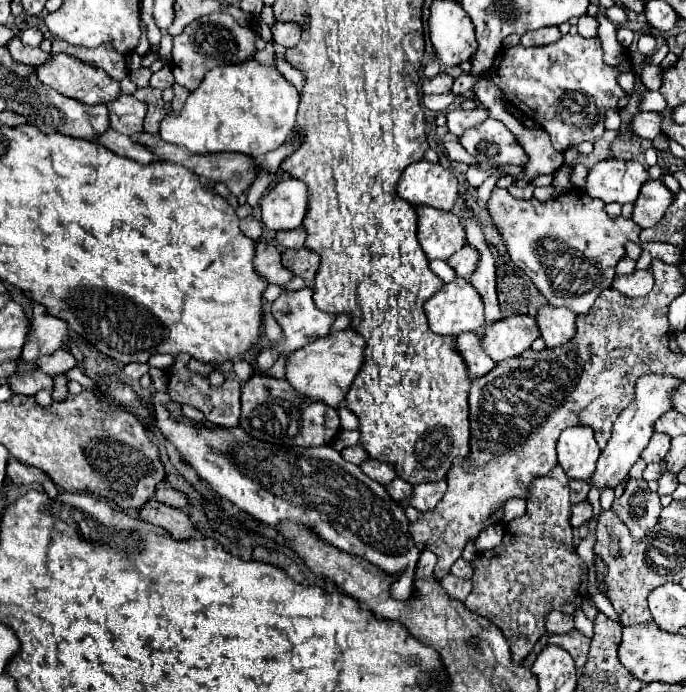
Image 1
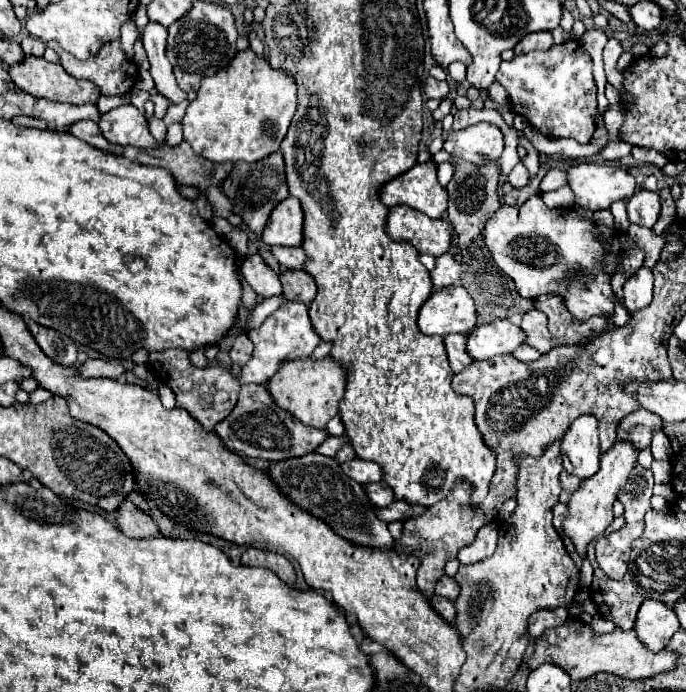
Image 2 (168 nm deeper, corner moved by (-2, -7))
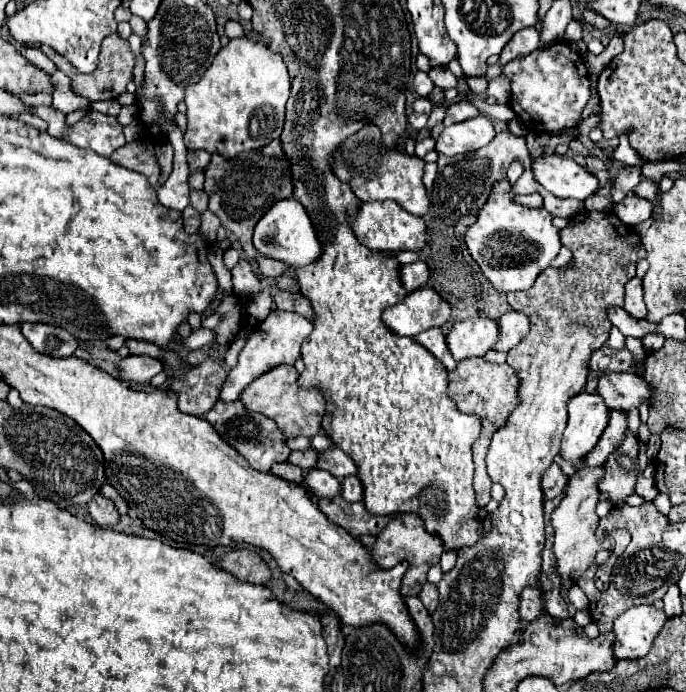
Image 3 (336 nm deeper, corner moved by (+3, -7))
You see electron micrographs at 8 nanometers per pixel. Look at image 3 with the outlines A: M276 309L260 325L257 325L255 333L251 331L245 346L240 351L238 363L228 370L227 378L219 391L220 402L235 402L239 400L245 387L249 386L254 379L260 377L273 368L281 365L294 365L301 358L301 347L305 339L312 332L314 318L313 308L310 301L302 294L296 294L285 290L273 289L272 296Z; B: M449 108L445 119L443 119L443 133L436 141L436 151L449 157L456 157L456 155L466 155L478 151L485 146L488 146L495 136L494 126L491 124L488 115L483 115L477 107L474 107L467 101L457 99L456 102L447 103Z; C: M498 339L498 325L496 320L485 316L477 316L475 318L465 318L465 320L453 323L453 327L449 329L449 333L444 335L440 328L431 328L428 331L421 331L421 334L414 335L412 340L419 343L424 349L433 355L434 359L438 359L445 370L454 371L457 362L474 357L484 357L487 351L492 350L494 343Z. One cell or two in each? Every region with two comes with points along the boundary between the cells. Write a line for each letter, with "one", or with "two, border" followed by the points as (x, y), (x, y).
A: two, border (275, 309), (296, 312), (311, 322)
B: two, border (480, 113), (462, 120), (445, 126)
C: two, border (445, 335), (446, 347), (457, 361)

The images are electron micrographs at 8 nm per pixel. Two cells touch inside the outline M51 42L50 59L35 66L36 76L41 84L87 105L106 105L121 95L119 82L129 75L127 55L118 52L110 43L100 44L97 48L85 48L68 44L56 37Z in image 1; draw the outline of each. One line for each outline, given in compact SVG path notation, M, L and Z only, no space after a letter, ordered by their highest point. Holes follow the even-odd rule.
M56 37L51 42L51 55L63 53L73 56L84 64L91 64L99 70L104 70L108 76L118 82L129 75L127 55L118 52L110 43L100 44L97 48L85 48L68 44Z
M68 54L51 55L47 62L35 66L35 73L41 84L49 86L63 96L74 98L87 105L106 105L121 95L120 83L108 76L107 72L99 70L91 64L84 64L84 62L73 56L68 56Z

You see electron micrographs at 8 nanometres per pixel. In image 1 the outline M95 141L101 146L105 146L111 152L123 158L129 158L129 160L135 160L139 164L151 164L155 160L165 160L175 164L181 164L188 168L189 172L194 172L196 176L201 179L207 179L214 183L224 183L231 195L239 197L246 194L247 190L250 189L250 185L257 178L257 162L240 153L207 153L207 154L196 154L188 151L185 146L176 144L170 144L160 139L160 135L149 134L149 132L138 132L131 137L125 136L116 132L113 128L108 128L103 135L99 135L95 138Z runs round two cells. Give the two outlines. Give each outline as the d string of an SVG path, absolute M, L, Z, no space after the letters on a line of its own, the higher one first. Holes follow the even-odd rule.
M108 128L108 131L95 138L95 141L114 152L114 154L129 158L129 160L135 160L139 164L151 164L151 162L159 160L144 145L137 144L131 137L120 134L113 128Z
M138 132L131 136L131 139L137 144L144 145L145 148L148 148L148 150L160 160L181 164L188 168L189 172L194 172L196 176L201 177L201 179L207 179L214 183L223 182L229 192L231 192L231 195L235 197L246 194L247 190L250 189L250 185L254 182L254 179L257 178L258 164L254 159L249 158L249 156L245 154L230 152L196 154L188 151L188 148L185 146L164 142L164 140L160 139L160 135L149 134L149 132Z

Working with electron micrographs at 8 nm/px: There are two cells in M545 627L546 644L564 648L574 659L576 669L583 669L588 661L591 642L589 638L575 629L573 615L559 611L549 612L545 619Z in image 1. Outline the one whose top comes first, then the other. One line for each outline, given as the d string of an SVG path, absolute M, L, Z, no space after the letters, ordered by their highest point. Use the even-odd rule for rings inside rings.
M559 611L549 612L545 619L547 633L565 635L575 630L574 618L570 613Z
M575 629L565 635L547 633L545 642L547 645L556 645L564 648L574 659L577 670L583 669L583 666L586 665L591 642L580 631Z

